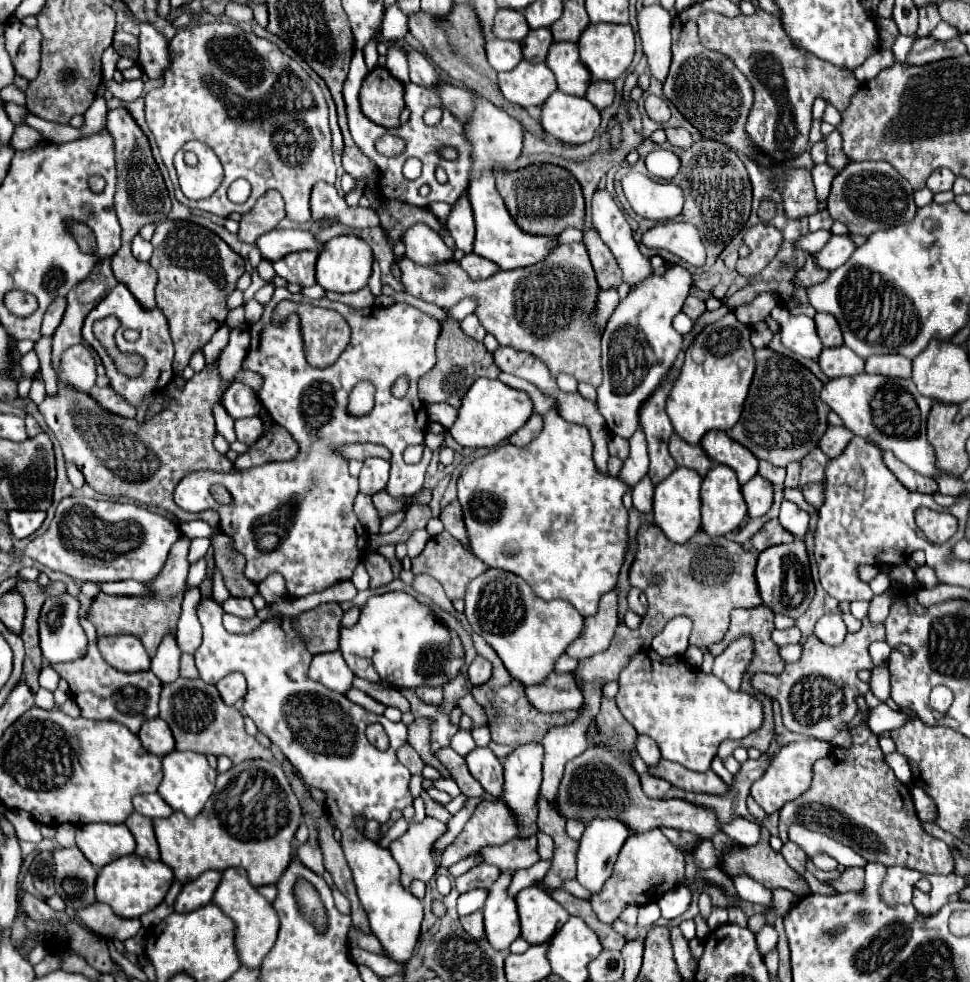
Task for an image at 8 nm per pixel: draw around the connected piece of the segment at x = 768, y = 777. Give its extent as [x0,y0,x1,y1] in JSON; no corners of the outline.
[751,740,831,812]

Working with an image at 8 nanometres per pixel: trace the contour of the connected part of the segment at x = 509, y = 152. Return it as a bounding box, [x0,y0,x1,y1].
[465,90,523,178]

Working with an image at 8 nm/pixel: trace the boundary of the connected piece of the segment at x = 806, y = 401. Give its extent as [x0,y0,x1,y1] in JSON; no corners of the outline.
[727,348,831,466]

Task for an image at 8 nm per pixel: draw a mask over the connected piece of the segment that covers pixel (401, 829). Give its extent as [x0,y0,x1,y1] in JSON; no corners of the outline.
[381,820,409,846]

